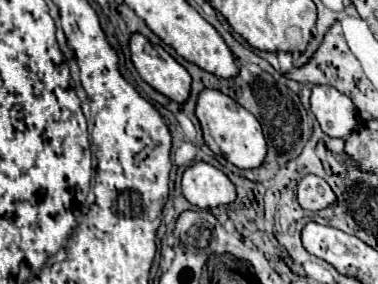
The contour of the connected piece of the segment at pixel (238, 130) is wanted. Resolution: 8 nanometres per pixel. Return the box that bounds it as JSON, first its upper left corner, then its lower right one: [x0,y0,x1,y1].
[196,90,268,170]

